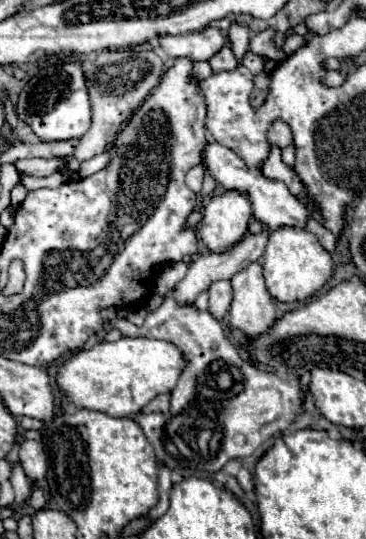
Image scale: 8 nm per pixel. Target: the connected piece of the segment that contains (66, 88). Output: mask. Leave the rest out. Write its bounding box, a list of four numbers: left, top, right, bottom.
[17,63,91,141]

